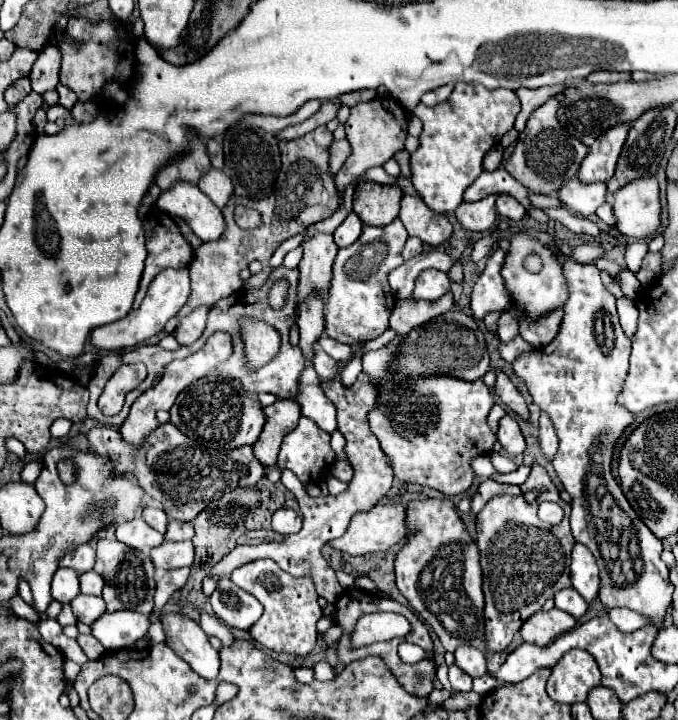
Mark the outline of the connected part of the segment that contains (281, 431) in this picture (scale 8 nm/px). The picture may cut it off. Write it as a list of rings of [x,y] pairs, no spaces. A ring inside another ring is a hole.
[[[277,400],[271,406],[263,408],[265,412],[265,426],[259,440],[253,444],[253,454],[263,466],[275,466],[279,444],[285,434],[289,434],[299,418],[301,408],[295,400]]]

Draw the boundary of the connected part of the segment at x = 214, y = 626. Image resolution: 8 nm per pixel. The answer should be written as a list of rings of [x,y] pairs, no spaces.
[[[199,610],[199,616],[201,616],[199,626],[205,630],[207,636],[217,636],[223,642],[223,646],[233,646],[235,638],[233,638],[233,634],[229,632],[229,628],[223,622],[219,622],[215,616],[209,616],[203,610]]]

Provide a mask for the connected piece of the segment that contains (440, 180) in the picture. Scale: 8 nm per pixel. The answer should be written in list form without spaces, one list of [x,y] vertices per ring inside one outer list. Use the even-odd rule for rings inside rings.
[[[457,82],[445,102],[433,108],[419,104],[413,110],[423,122],[423,132],[419,136],[419,148],[411,152],[409,160],[411,184],[433,212],[447,214],[461,204],[467,186],[483,172],[483,156],[513,128],[519,110],[521,102],[513,90],[489,90],[483,84],[467,82]]]

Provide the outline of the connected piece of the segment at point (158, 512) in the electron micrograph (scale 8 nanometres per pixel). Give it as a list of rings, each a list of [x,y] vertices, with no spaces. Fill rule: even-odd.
[[[149,504],[149,506],[145,506],[143,508],[143,512],[141,512],[141,516],[143,516],[143,520],[149,524],[149,526],[153,526],[155,530],[159,530],[161,534],[165,534],[165,528],[167,528],[167,514],[161,510],[161,506],[159,504]]]

